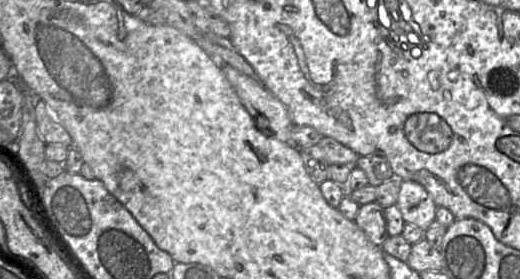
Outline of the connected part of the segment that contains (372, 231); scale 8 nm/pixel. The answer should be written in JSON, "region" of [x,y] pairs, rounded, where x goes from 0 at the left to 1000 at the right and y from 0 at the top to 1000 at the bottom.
{"region":[[[723,724],[690,735],[681,796],[725,882],[733,885],[748,849],[738,746]]]}

